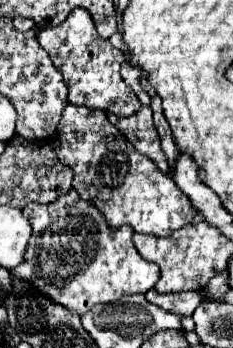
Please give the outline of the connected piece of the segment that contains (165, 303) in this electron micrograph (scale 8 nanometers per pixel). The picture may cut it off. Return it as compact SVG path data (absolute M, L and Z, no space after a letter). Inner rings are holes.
M150 289L146 293L146 299L158 307L162 307L168 313L176 313L176 315L192 315L194 309L200 305L200 293L194 291L186 291L186 293L168 293L168 295L160 295L154 289Z

